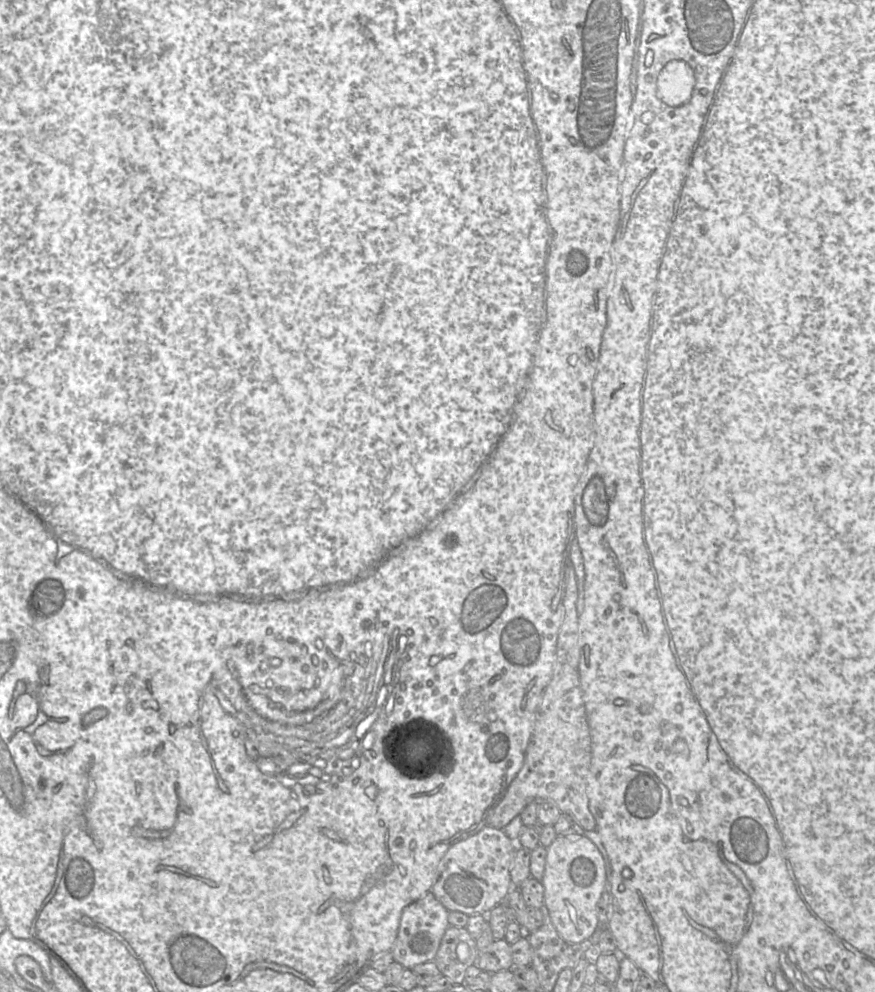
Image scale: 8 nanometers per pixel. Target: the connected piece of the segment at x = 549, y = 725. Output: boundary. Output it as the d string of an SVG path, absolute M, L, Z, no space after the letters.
M570 554L565 581L564 615L556 642L557 662L538 708L523 765L488 816L488 826L503 829L528 803L551 800L561 812L573 815L583 829L597 829L587 796L591 734L580 682L580 613L577 607L577 579L570 565Z

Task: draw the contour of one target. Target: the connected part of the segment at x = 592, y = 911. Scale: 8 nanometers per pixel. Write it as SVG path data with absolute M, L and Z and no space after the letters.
M558 835L547 847L544 874L544 905L558 934L569 943L589 939L598 926L598 901L606 883L604 858L583 835Z

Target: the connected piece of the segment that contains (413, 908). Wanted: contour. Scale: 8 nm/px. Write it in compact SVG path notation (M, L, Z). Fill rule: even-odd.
M431 891L406 906L402 911L398 934L391 949L394 961L402 964L406 969L432 961L446 929L450 926L448 912Z

